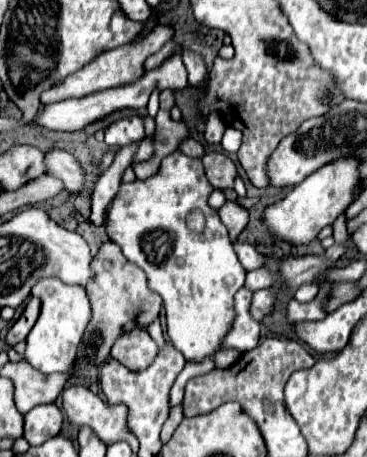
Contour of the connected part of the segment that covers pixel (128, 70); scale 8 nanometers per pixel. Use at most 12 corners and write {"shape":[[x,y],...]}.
{"shape":[[157,28],[41,94],[41,104],[83,98],[145,74],[145,60],[173,36]]}

